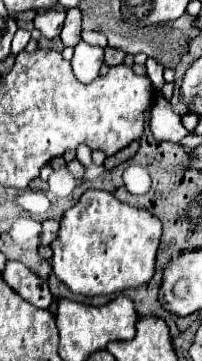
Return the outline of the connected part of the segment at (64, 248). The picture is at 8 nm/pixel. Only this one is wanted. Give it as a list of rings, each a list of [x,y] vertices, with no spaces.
[[[86,190],[60,222],[58,238],[52,242],[52,270],[62,284],[66,284],[74,294],[80,296],[106,296],[122,292],[126,288],[136,288],[148,284],[154,276],[160,236],[162,224],[148,210],[132,208],[104,190]]]

